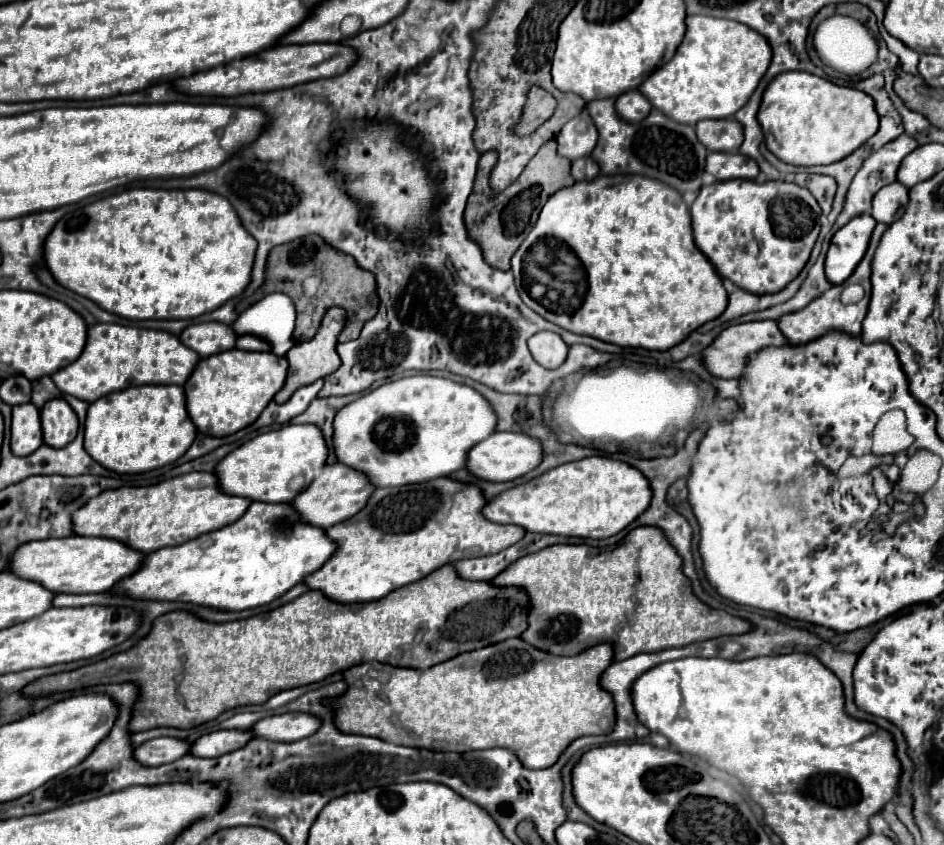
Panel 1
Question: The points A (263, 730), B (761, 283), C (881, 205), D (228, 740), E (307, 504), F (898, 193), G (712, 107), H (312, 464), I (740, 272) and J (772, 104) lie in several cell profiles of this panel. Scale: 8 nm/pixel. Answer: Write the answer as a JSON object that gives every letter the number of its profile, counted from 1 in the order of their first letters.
{"A":1,"B":2,"C":3,"D":4,"E":5,"F":3,"G":6,"H":7,"I":2,"J":8}

